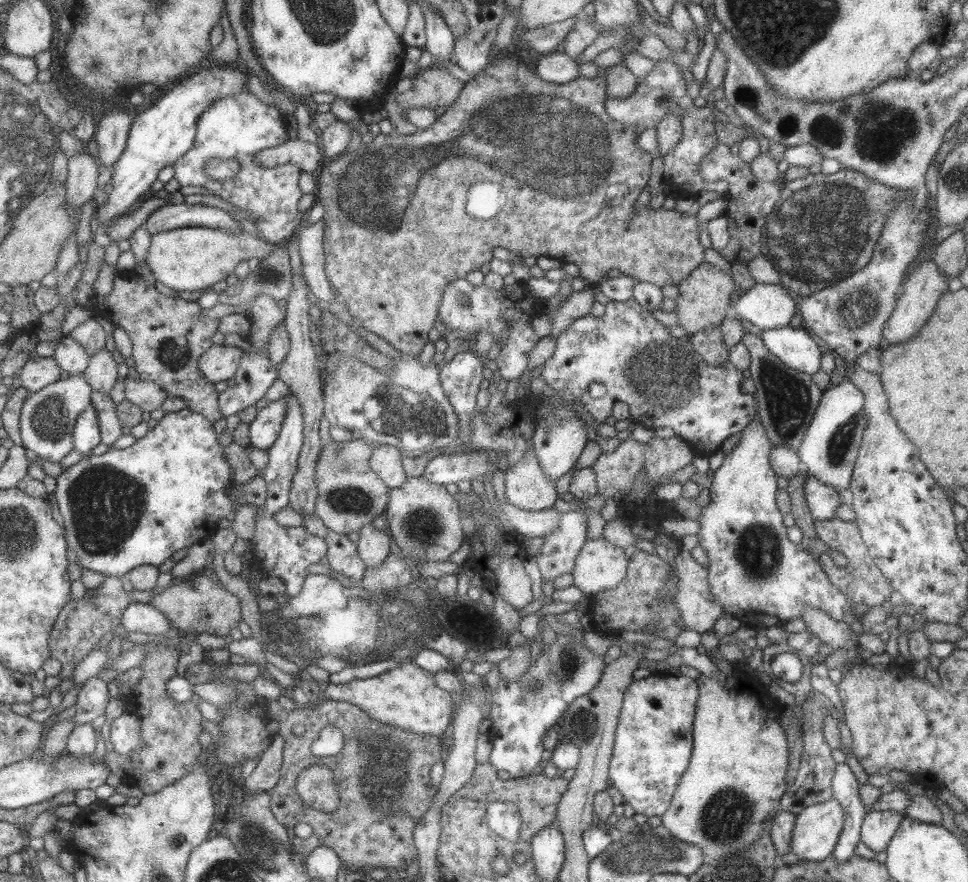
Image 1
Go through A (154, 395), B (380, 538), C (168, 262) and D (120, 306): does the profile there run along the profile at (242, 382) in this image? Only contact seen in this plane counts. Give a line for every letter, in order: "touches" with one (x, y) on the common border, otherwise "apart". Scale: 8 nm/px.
A: apart
B: apart
C: apart
D: touches (218, 406)

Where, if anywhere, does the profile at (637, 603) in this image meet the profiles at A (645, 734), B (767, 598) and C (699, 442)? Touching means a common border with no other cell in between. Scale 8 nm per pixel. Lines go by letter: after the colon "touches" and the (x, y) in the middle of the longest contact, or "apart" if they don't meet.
A: apart
B: apart
C: apart

